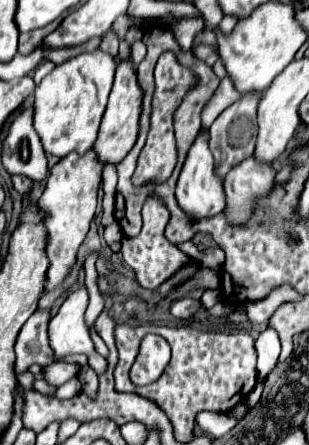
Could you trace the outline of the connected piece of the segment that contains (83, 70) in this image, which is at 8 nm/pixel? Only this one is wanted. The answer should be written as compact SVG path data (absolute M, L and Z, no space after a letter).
M100 49L92 53L82 53L56 65L42 83L36 87L34 101L34 127L42 139L44 151L54 157L64 157L70 151L86 153L92 149L100 121L108 103L116 71L116 59Z

